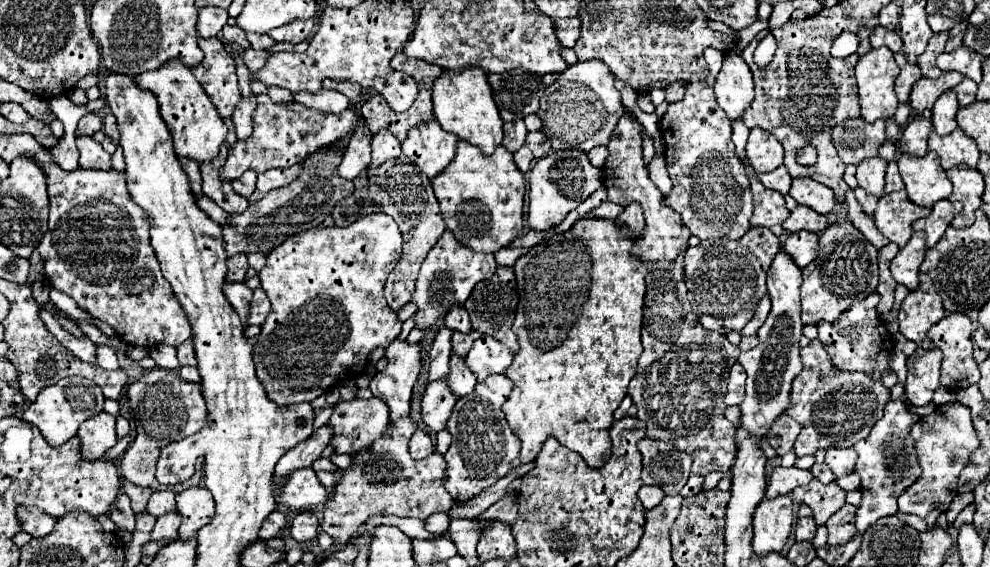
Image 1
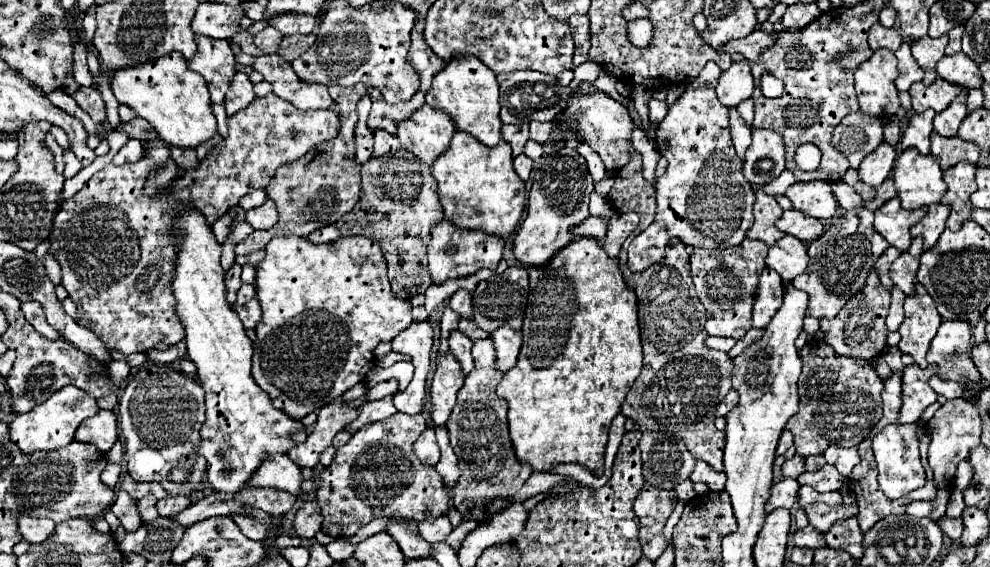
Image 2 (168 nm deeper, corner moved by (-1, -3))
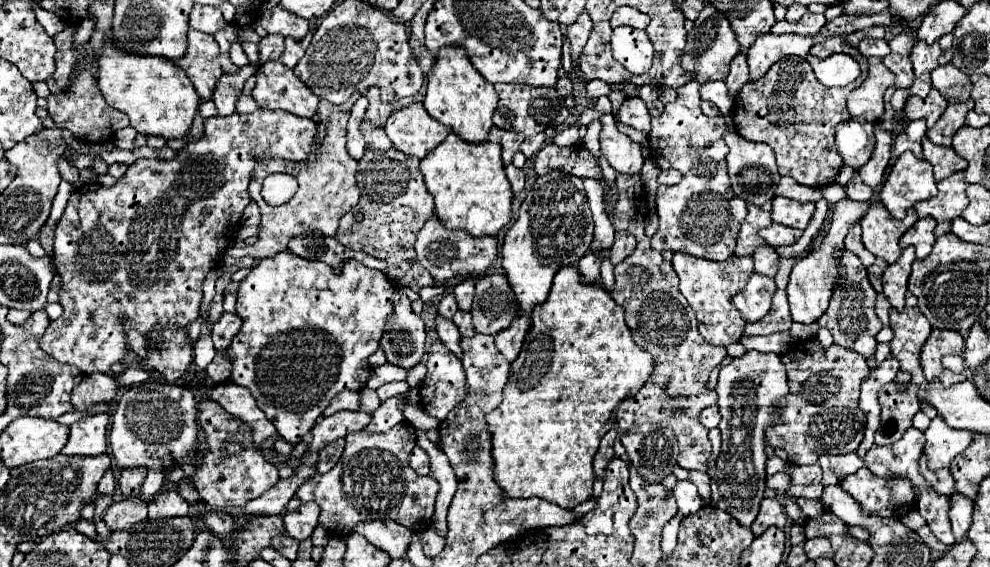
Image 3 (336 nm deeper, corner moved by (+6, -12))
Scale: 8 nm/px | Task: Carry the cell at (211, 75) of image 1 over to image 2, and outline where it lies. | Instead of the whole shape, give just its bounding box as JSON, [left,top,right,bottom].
[188,34,236,104]

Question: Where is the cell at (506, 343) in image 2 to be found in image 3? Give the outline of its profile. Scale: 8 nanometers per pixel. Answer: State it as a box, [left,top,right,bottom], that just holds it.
[495,315,529,363]

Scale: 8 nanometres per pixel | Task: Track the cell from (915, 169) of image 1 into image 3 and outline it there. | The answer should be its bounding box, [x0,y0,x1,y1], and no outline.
[881,151,937,219]

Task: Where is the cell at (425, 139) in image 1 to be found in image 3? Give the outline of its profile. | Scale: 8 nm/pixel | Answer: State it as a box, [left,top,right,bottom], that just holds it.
[385,103,451,159]

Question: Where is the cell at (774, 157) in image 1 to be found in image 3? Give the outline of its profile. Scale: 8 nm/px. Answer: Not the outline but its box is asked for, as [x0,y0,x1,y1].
[725,133,781,205]

